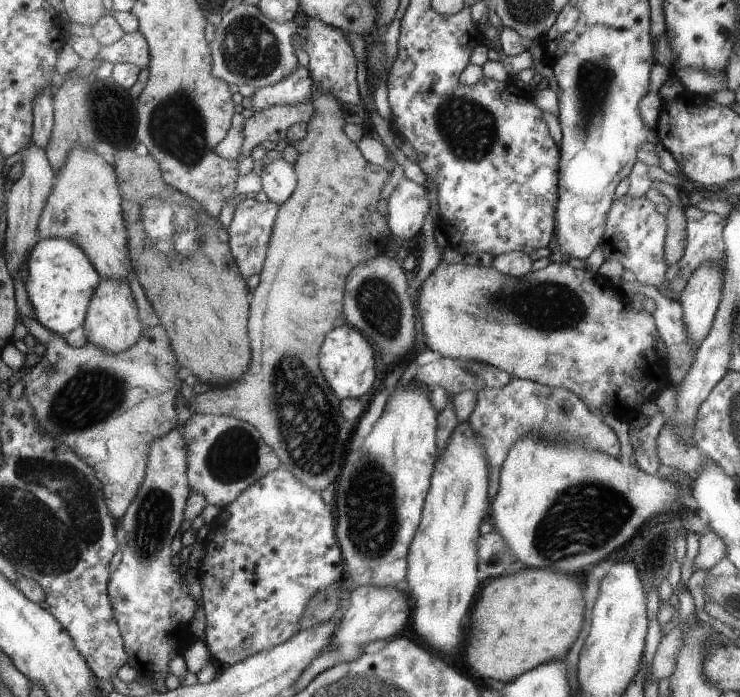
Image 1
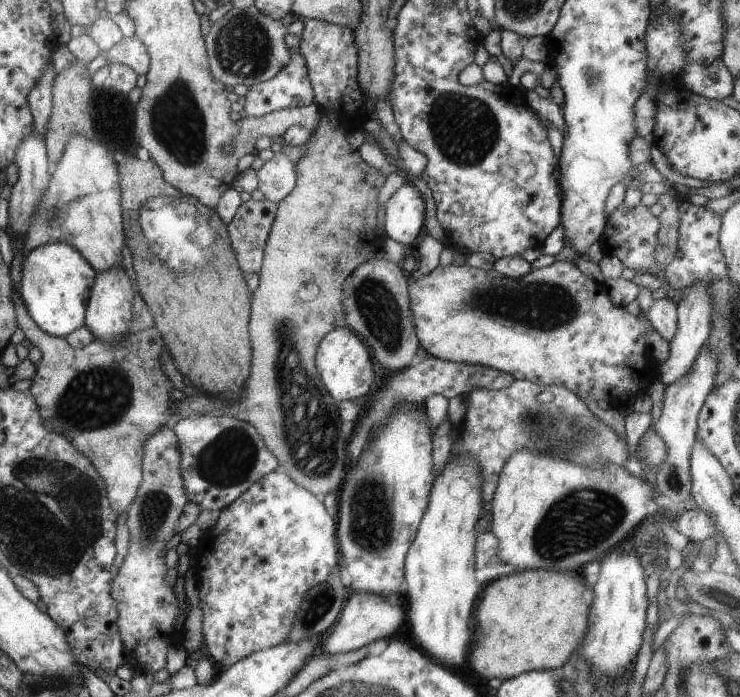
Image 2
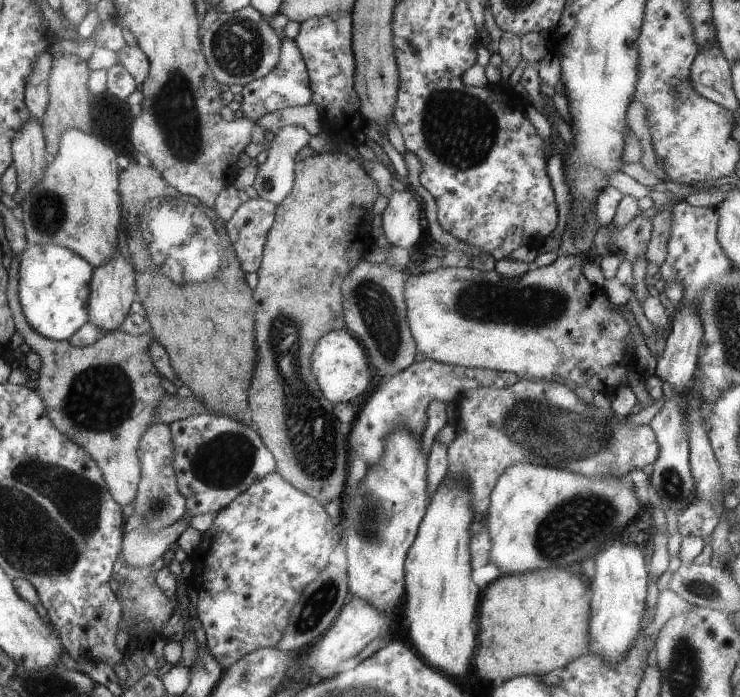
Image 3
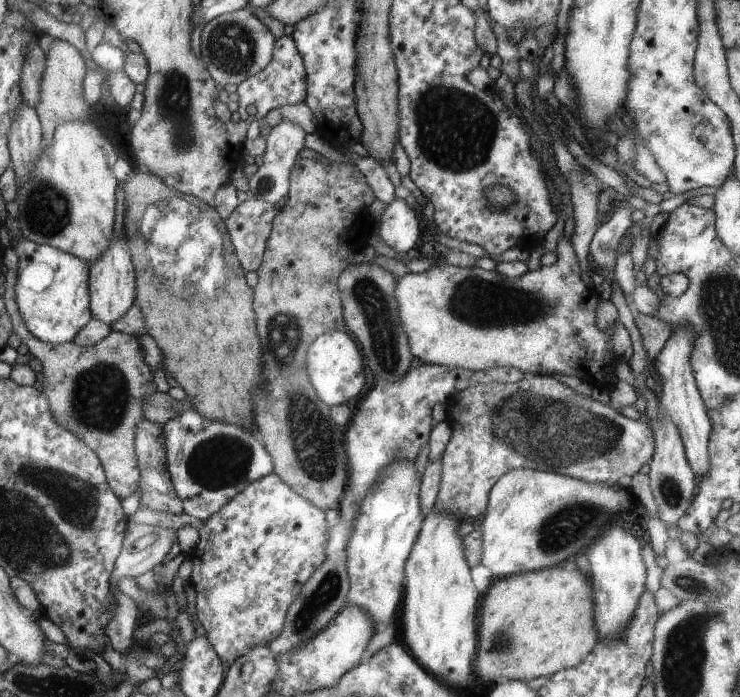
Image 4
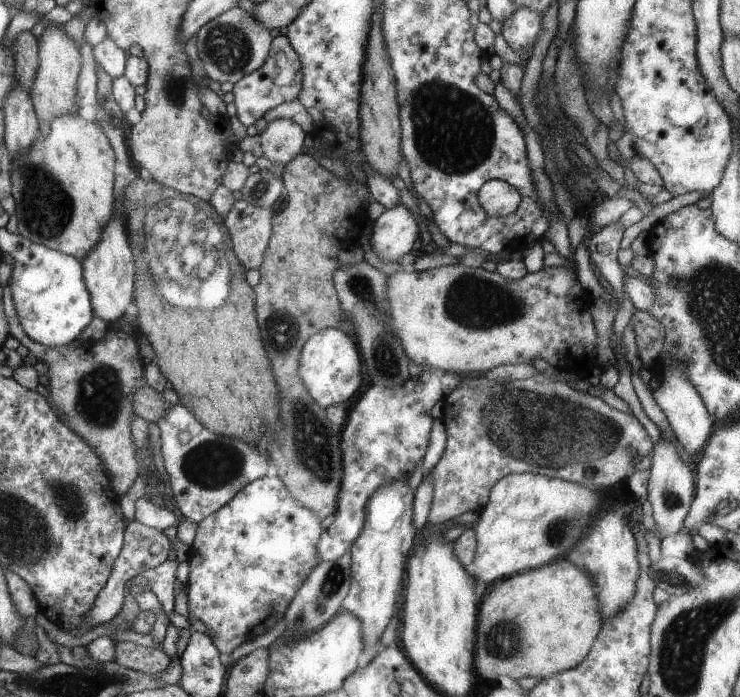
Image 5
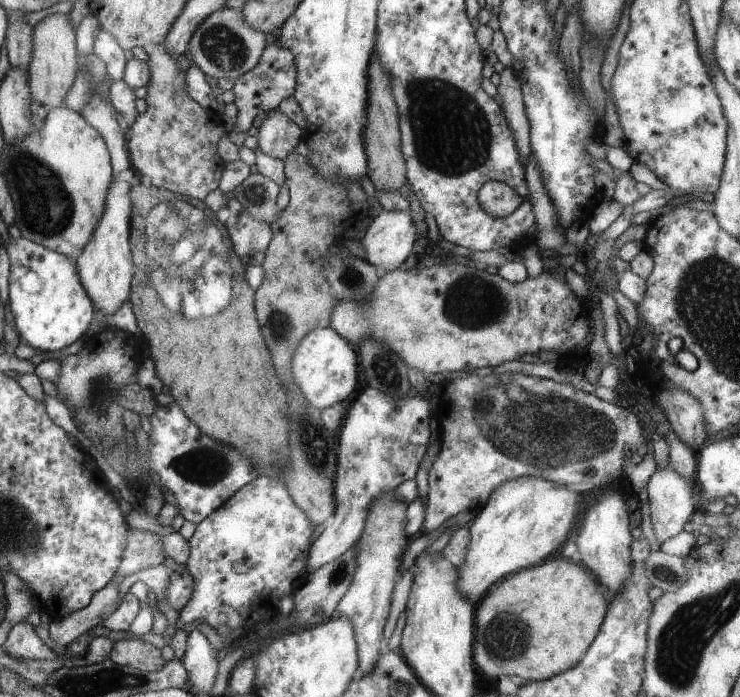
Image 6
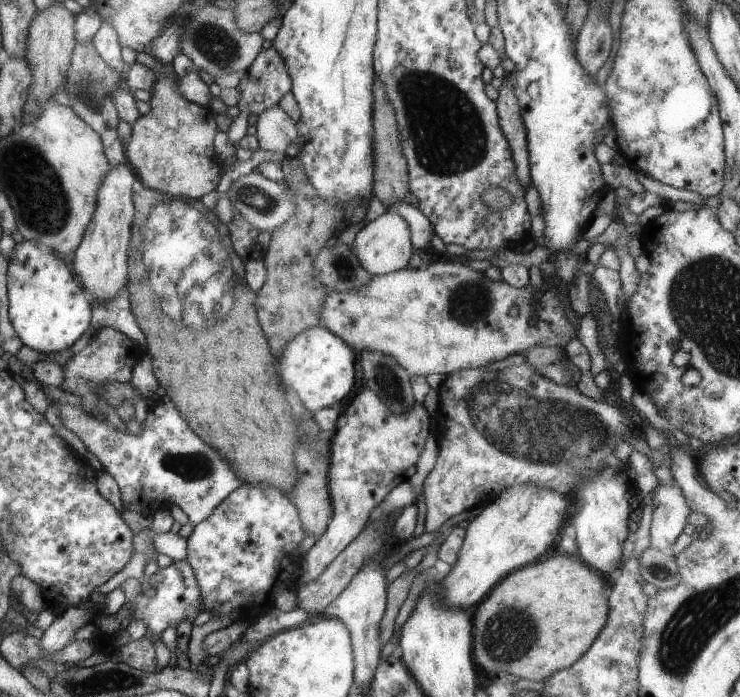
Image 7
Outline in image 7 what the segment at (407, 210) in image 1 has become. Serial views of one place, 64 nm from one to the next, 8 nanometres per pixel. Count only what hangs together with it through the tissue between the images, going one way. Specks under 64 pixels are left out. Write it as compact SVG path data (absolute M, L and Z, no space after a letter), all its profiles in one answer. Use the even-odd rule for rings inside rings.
M386 210L365 224L353 238L353 254L361 268L371 276L379 276L407 267L413 252L409 238L409 226L397 213Z

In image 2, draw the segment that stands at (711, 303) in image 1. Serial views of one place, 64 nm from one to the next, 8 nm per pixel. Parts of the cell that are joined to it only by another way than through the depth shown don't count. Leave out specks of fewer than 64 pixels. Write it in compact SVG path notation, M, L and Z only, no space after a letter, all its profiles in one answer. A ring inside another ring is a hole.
M704 283L681 290L681 299L676 305L676 330L669 343L669 356L657 364L658 379L664 386L685 375L707 339L710 330L710 297Z

